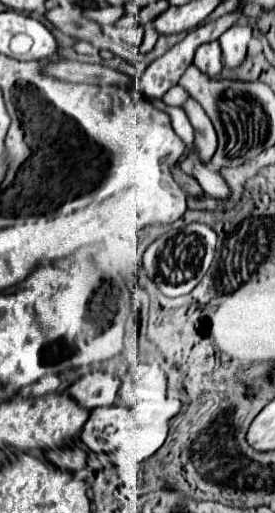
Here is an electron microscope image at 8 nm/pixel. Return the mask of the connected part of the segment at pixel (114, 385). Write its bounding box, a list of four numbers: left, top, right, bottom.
[66,371,122,409]

